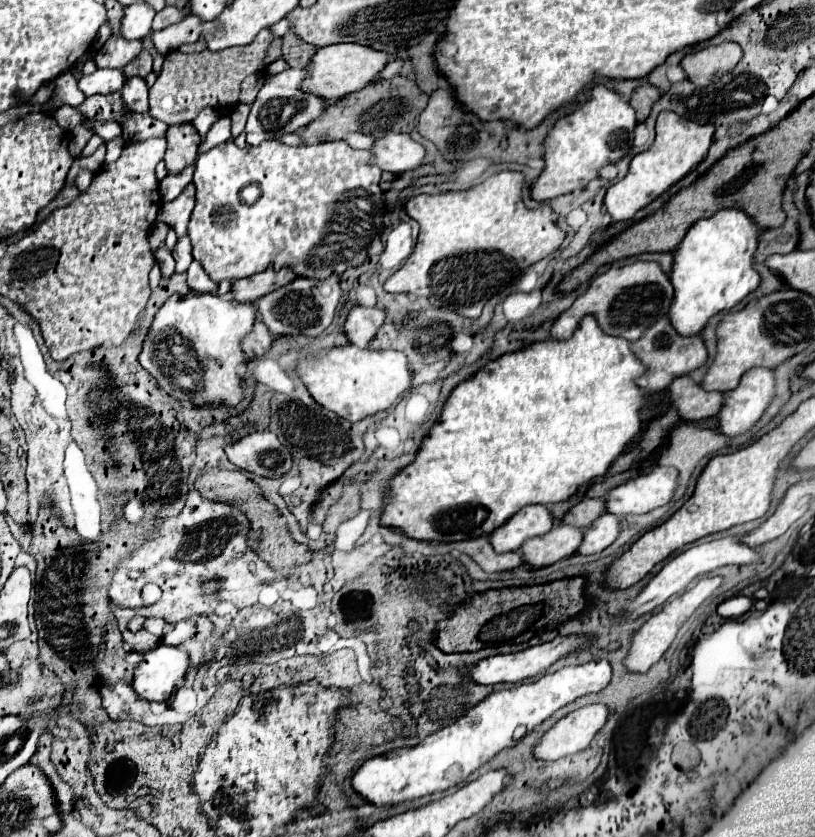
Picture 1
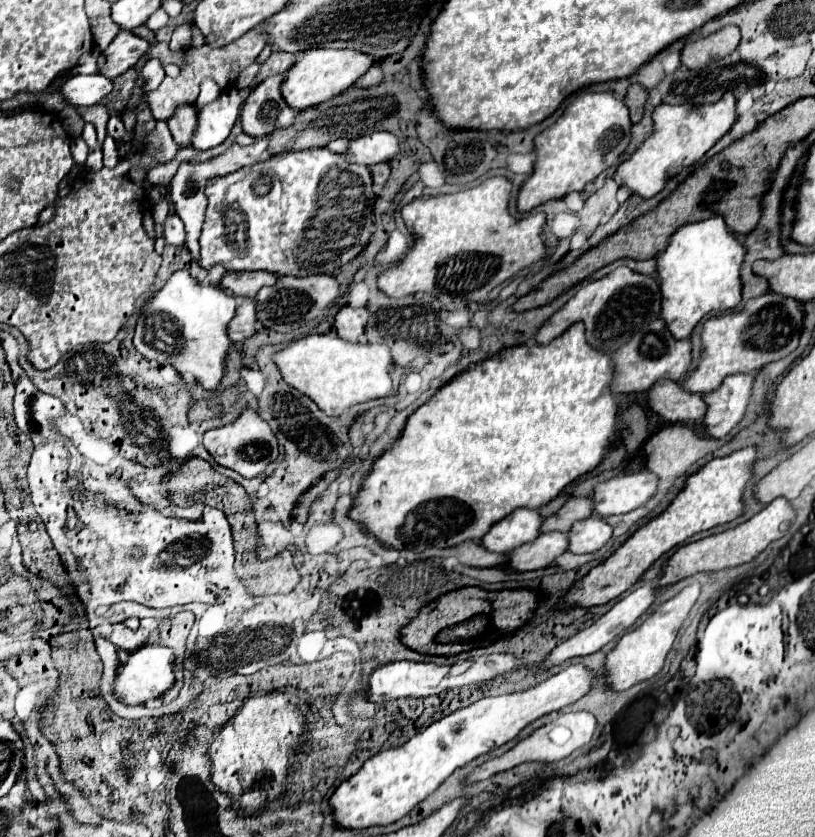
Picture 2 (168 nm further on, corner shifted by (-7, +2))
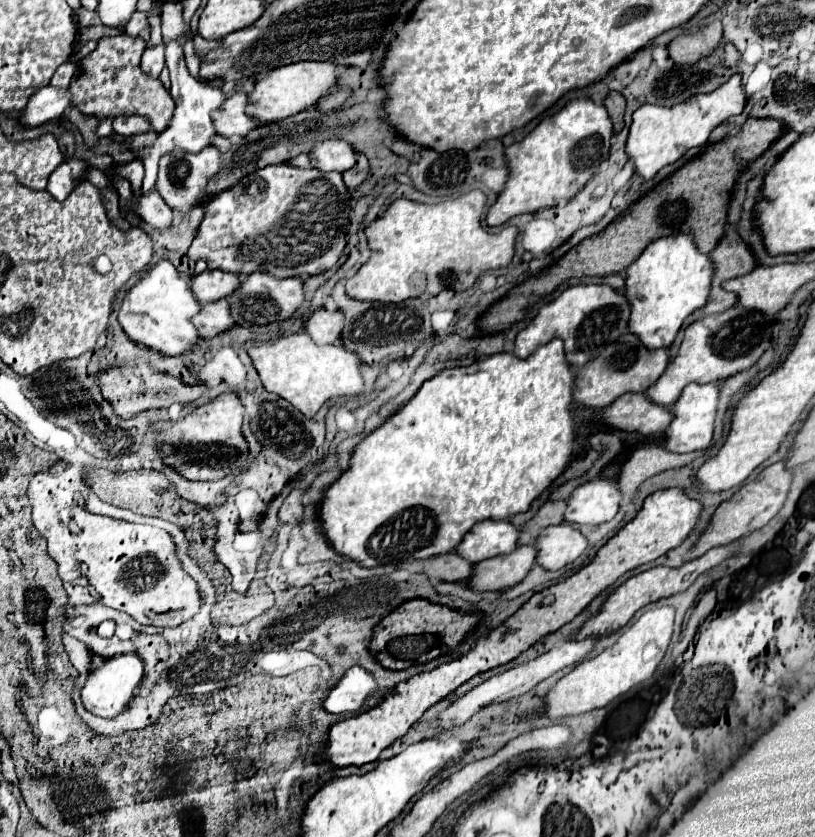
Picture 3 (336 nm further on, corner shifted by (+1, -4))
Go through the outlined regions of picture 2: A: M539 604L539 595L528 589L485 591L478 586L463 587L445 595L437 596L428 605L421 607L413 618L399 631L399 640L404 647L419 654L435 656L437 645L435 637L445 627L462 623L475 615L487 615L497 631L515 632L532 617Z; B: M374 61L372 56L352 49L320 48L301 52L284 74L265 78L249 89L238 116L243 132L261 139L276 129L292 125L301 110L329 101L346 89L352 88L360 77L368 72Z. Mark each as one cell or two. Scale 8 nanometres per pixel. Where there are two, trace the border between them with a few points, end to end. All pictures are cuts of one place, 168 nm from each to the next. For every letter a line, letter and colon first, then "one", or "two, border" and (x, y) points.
A: one
B: two, border (284, 74), (280, 83), (280, 94), (291, 108), (299, 111)

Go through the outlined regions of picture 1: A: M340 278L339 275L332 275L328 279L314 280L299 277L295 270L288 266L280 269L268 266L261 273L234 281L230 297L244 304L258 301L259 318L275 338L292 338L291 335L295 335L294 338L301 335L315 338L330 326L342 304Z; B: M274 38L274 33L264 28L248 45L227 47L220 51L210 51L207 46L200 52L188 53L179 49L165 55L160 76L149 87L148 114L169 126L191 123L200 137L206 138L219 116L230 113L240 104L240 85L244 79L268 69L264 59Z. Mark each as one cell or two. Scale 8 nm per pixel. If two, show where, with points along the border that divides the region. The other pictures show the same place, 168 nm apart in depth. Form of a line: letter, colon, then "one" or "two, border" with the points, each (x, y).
A: two, border (298, 278), (285, 286), (271, 290), (256, 300)
B: two, border (220, 114), (214, 108), (207, 107), (197, 115), (192, 123)

